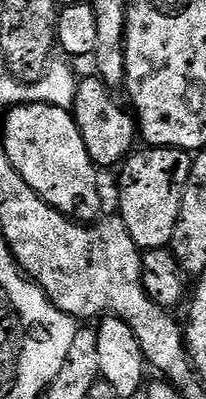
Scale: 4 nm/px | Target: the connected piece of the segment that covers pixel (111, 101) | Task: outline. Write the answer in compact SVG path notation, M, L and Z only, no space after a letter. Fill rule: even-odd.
M83 76L76 87L76 99L72 110L76 127L80 127L80 136L84 138L84 147L88 147L92 163L102 171L112 168L113 165L121 166L135 148L134 137L136 141L139 136L133 112L125 104L122 106L114 97L117 97L115 90L108 88L99 77Z

